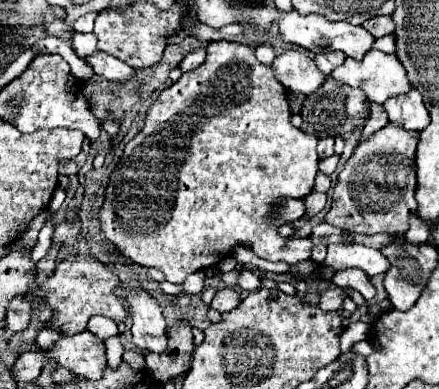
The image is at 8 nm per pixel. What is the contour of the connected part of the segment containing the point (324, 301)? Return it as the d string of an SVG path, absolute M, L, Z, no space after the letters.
M332 286L330 290L322 292L322 296L320 296L320 308L322 310L340 310L344 298L346 298L344 290L338 288L338 286Z

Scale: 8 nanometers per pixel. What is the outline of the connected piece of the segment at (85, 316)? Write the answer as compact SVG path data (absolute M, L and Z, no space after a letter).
M70 254L56 266L52 276L48 278L48 284L42 284L36 288L36 292L32 292L32 300L38 304L46 302L56 312L52 316L52 320L48 322L48 326L52 330L58 330L62 336L74 336L86 328L88 320L94 314L108 316L112 320L128 318L124 300L114 294L116 288L120 288L120 286L122 286L120 278L112 270L108 270L100 260L96 260L94 256Z

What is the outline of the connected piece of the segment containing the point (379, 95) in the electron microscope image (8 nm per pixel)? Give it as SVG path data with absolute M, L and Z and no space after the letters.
M368 50L362 60L346 58L332 76L352 88L362 88L368 100L378 104L412 90L396 54L384 54L378 50Z

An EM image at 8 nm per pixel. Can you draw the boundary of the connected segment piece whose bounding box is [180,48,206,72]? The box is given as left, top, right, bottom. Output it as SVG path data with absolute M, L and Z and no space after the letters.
M198 48L198 50L194 50L194 52L190 52L182 62L180 62L180 70L182 72L188 72L188 70L194 70L198 64L202 64L204 62L204 56L206 56L206 52L204 52L204 48Z

